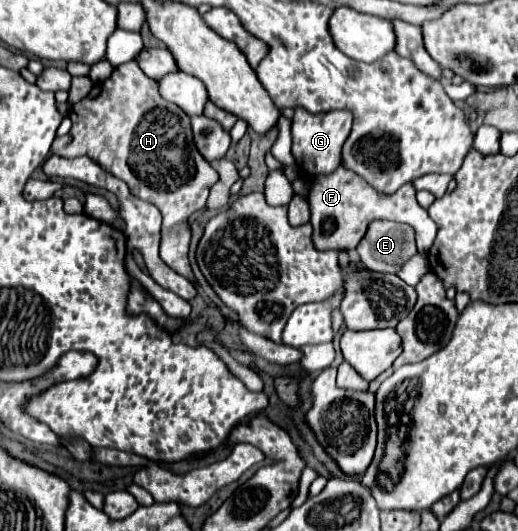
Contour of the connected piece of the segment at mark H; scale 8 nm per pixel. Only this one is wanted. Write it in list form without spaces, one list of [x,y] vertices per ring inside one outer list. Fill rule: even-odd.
[[[131,60],[117,66],[109,80],[99,82],[87,98],[73,104],[69,118],[73,122],[69,134],[53,140],[51,154],[65,158],[89,156],[97,162],[99,154],[105,150],[109,158],[103,162],[105,170],[121,178],[131,190],[139,188],[139,194],[133,196],[161,210],[161,260],[177,274],[195,282],[187,258],[191,234],[187,220],[193,212],[205,208],[209,188],[219,176],[195,148],[189,116],[181,112],[179,106],[165,102],[159,94],[157,80],[145,76],[137,62]]]

